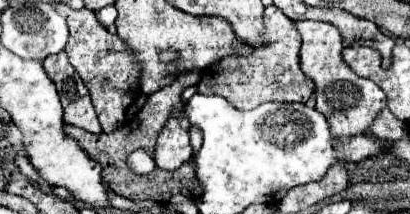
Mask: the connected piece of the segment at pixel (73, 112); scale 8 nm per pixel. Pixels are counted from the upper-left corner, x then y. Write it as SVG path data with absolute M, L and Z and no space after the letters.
M62 51L52 57L46 57L44 69L58 89L62 109L64 109L64 123L86 129L90 133L102 133L98 115L90 103L88 89L82 83L76 69L70 65L66 53Z

